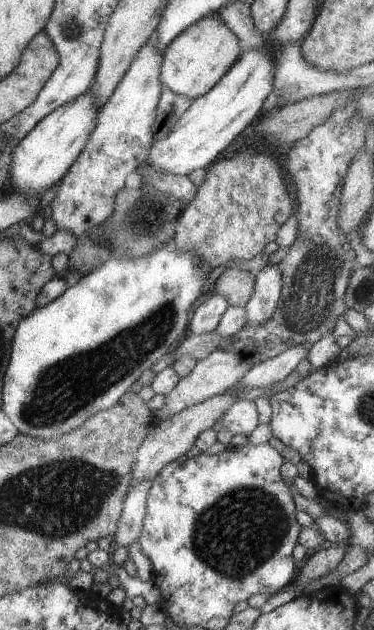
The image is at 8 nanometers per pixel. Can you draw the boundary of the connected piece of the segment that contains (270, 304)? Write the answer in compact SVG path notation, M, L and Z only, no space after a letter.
M269 263L263 270L256 271L255 276L253 296L245 306L247 322L243 324L243 328L267 322L277 310L281 298L281 270L278 264Z

